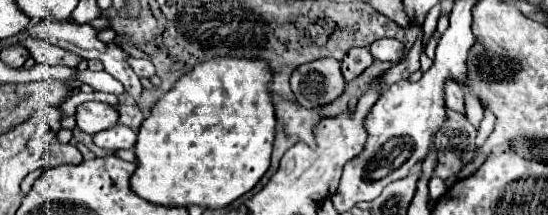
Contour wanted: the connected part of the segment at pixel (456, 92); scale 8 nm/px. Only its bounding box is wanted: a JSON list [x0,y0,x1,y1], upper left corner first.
[444,80,464,114]

